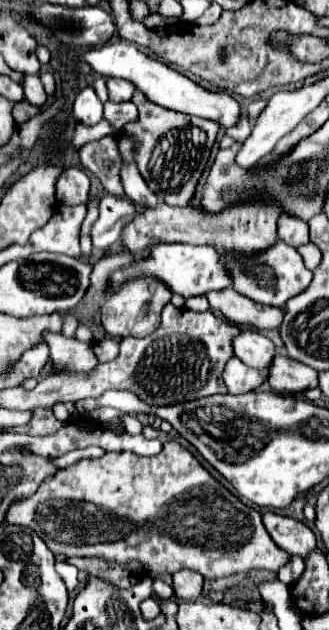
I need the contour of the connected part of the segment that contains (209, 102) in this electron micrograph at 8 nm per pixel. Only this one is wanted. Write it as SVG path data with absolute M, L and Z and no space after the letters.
M114 42L114 44L104 44L92 50L86 50L80 56L82 62L90 64L94 72L104 74L104 76L114 76L114 78L124 78L128 82L132 82L136 88L140 88L146 98L150 98L152 102L182 112L182 114L194 114L194 116L202 116L208 120L218 122L220 126L236 126L238 120L242 118L244 110L242 106L226 92L210 92L204 86L196 84L194 80L190 80L188 76L180 74L178 70L170 68L164 62L158 62L146 54L142 54L134 44L130 42Z

